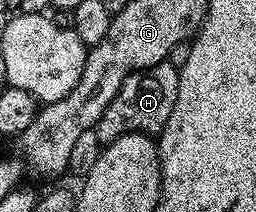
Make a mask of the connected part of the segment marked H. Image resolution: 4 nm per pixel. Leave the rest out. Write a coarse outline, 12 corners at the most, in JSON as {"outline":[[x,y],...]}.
{"outline":[[170,62],[124,78],[93,128],[105,146],[161,133],[176,106]]}

